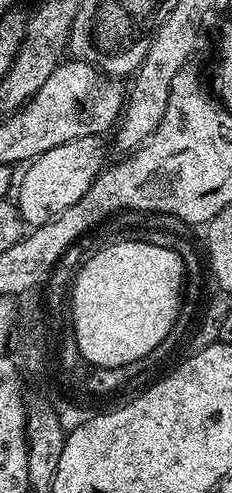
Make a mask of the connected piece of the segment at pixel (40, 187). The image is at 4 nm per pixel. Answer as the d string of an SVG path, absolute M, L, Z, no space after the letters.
M90 134L89 136L81 136L81 140L69 140L69 144L57 144L57 148L49 148L49 152L34 159L24 169L28 170L24 172L23 179L20 182L18 179L17 182L17 194L19 190L17 205L19 214L28 227L34 228L53 220L61 212L65 212L65 208L77 204L77 200L81 200L81 196L85 196L85 192L89 192L92 182L99 177L105 166L103 157L106 156L107 150L103 147L103 141L104 139L100 135Z

